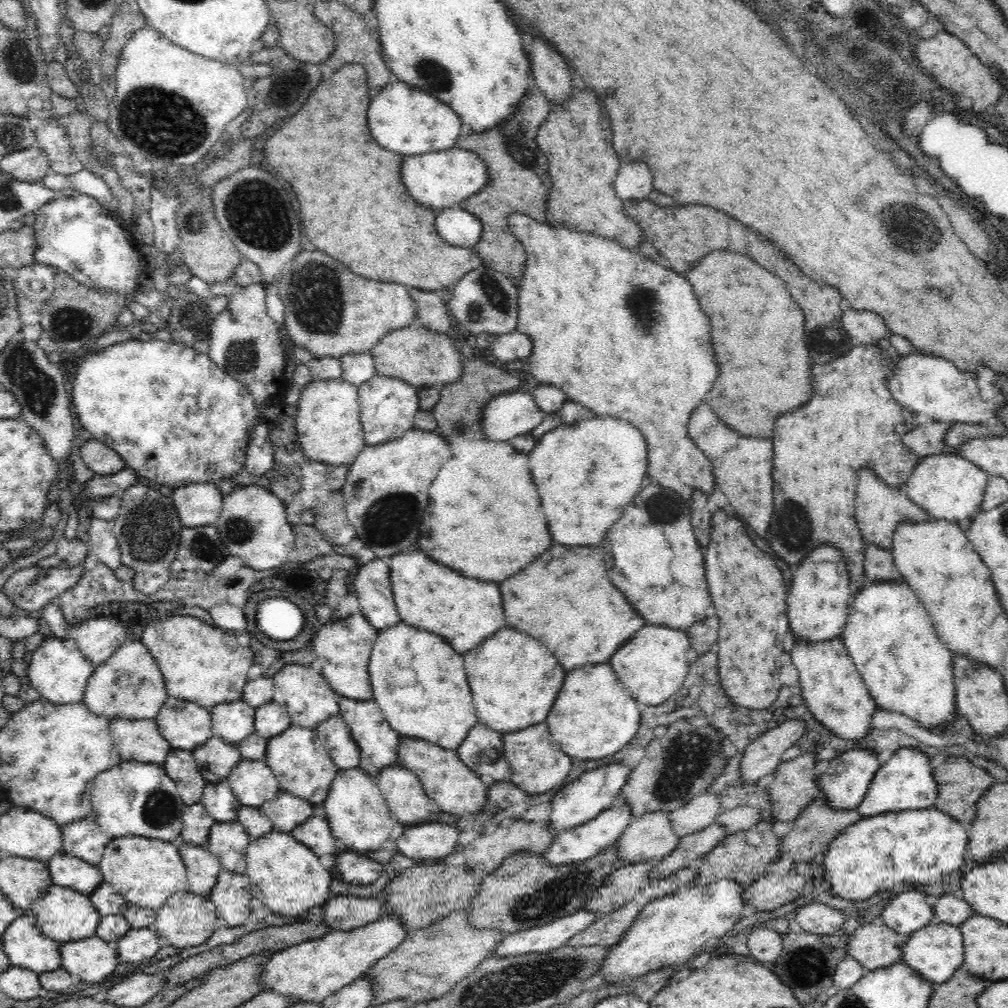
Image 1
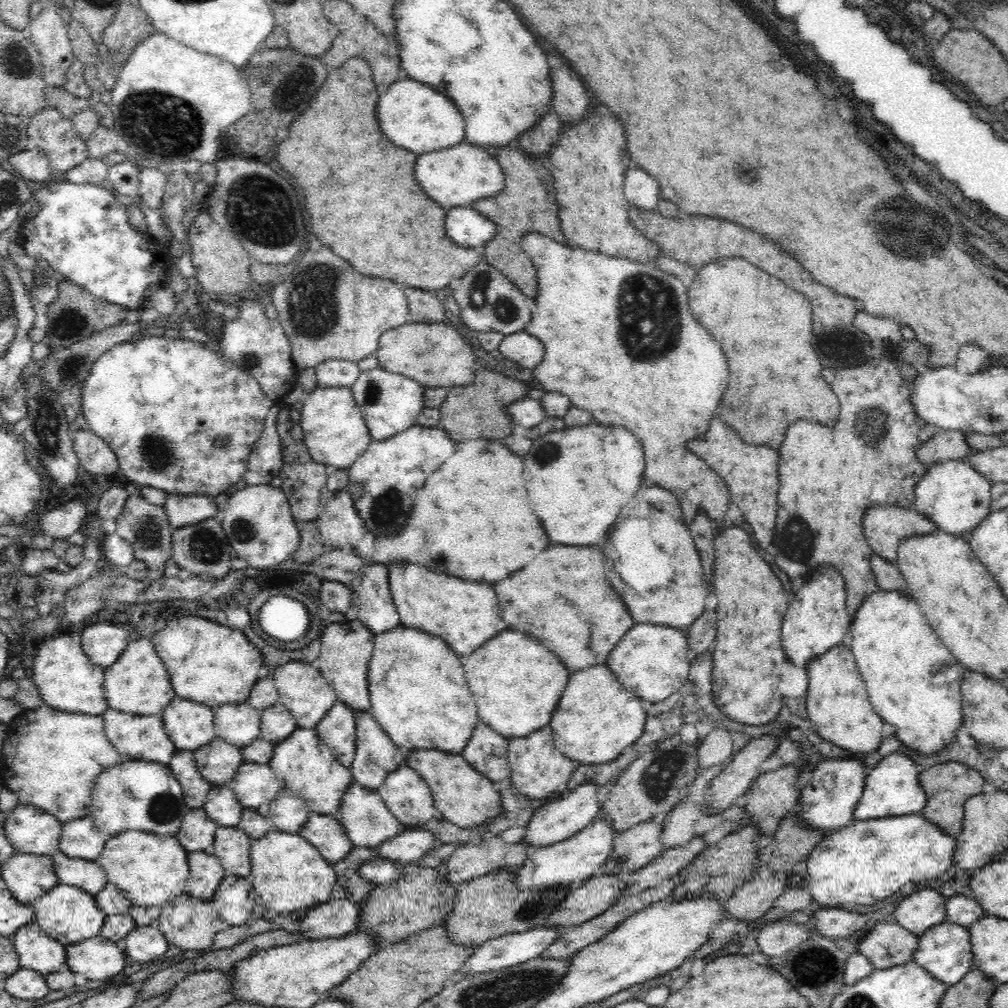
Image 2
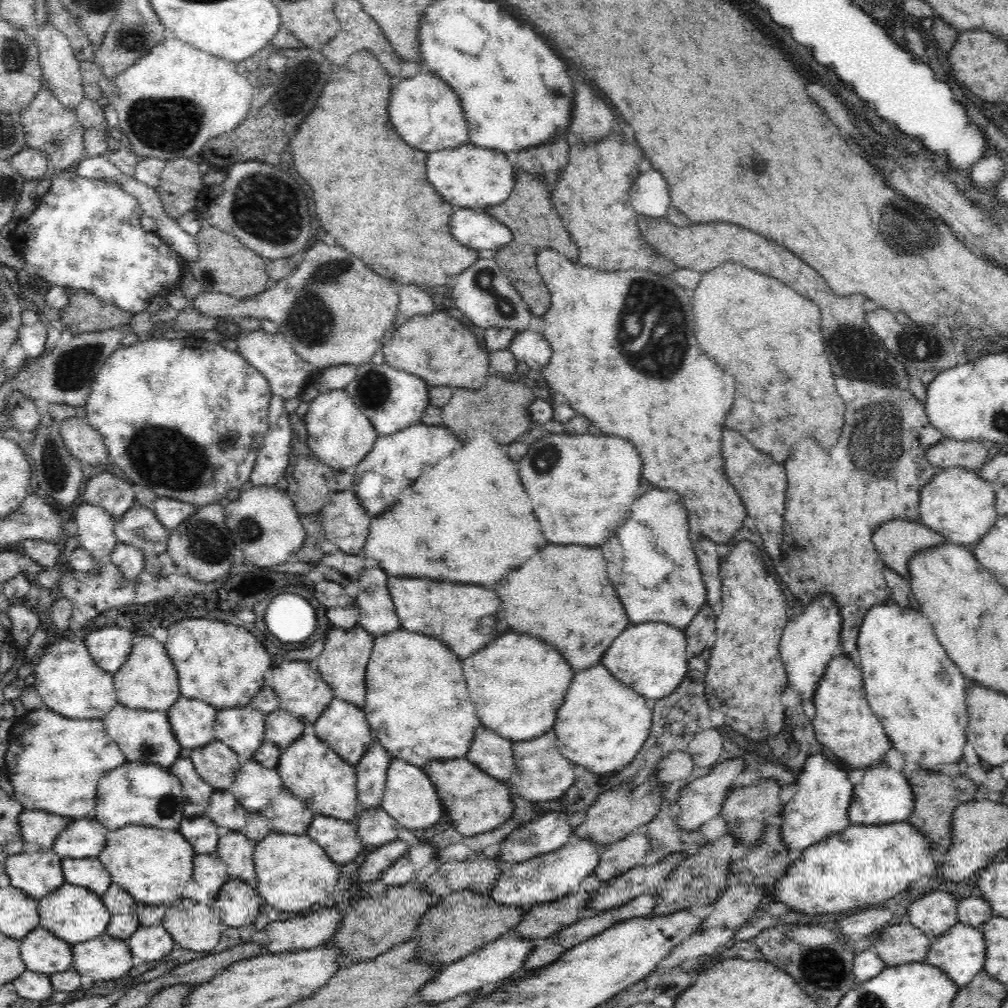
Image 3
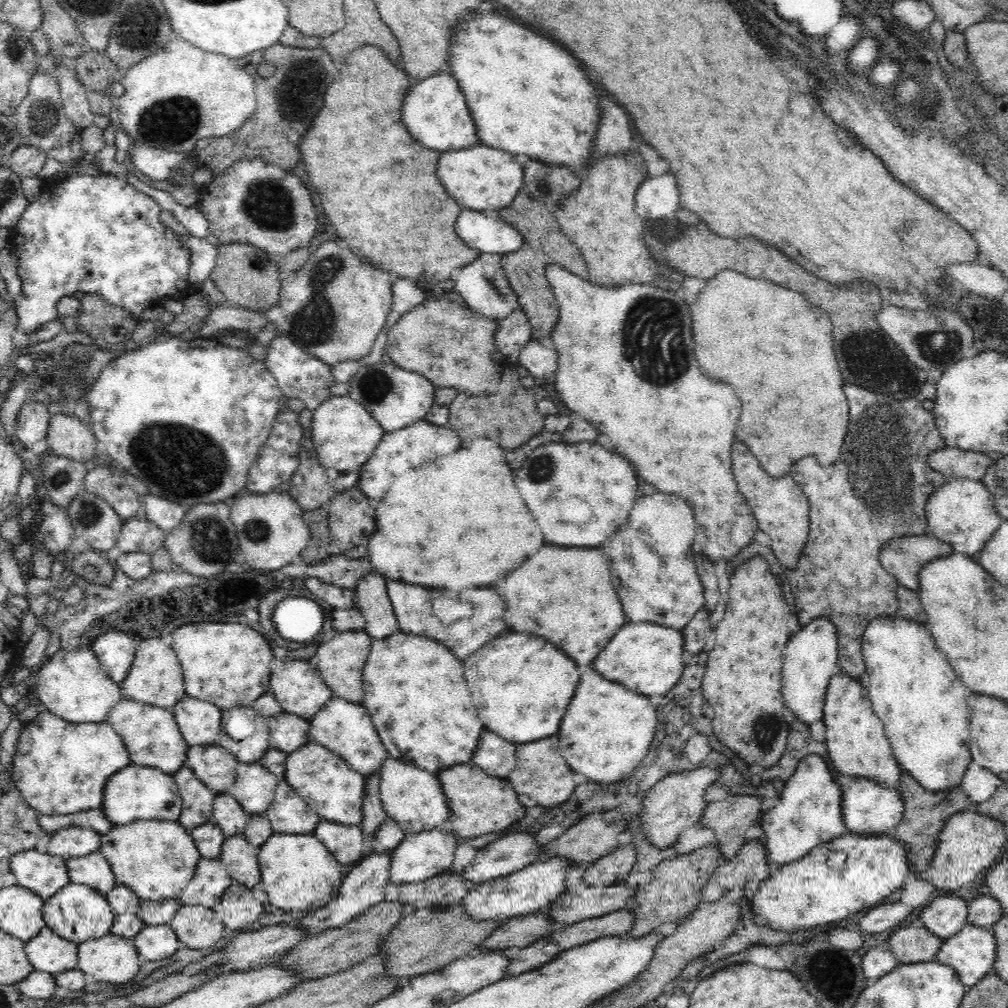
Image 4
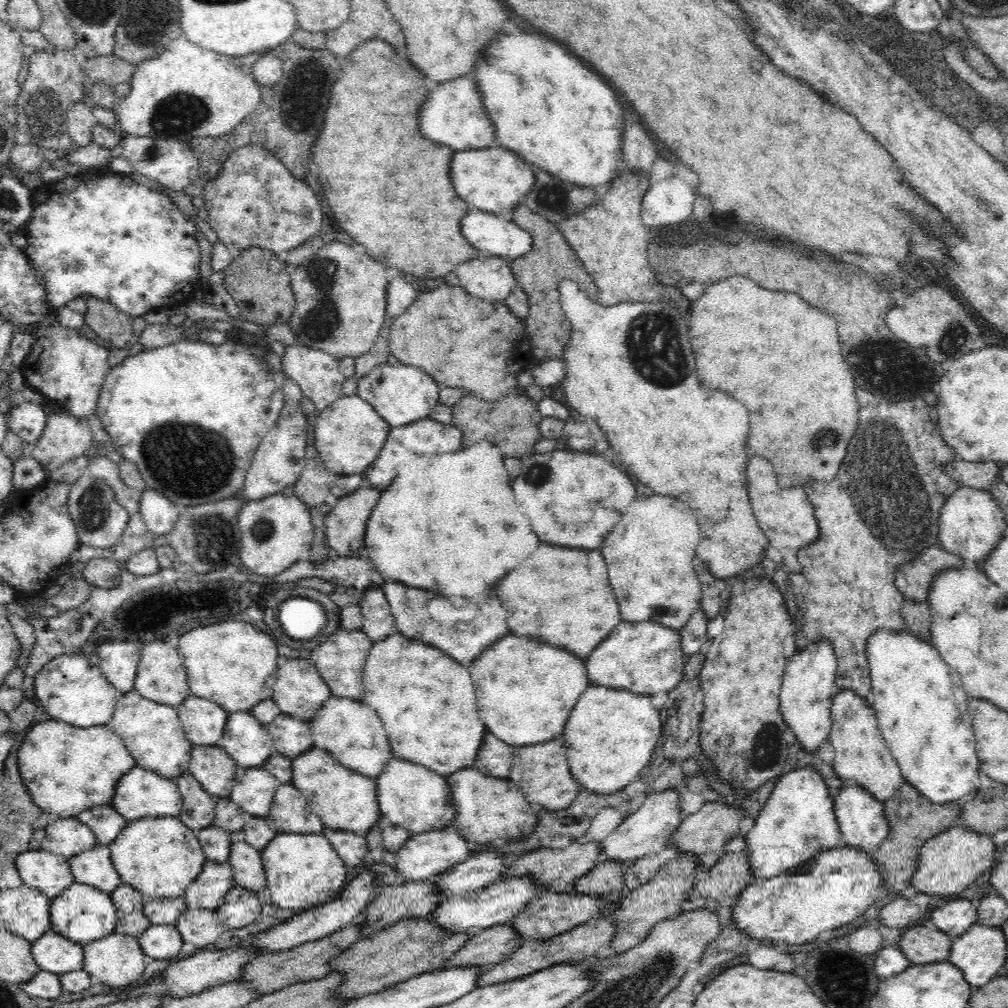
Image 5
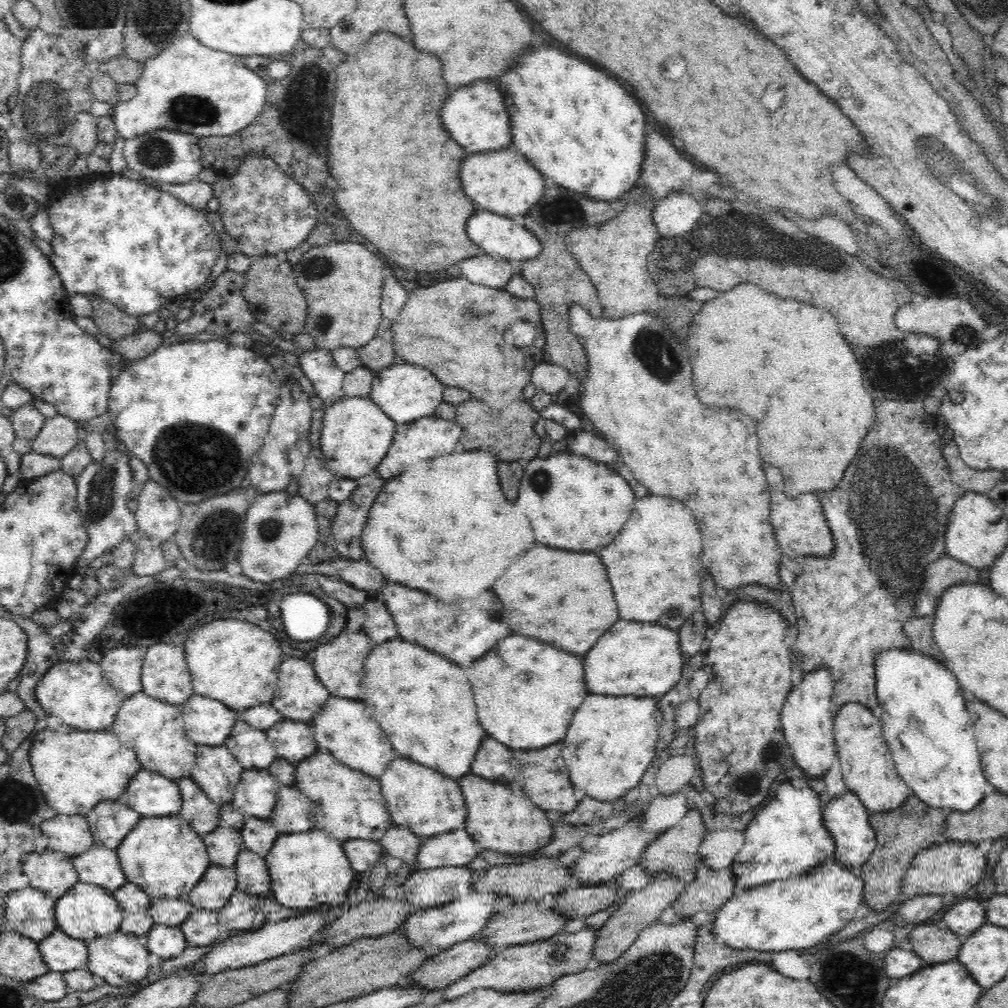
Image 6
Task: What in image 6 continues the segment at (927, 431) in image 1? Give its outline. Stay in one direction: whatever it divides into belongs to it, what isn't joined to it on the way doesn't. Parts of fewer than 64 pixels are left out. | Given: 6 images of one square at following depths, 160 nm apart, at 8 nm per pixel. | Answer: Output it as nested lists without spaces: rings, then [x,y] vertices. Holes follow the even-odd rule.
[[[953,441],[945,442],[942,452],[947,462],[950,479],[966,491],[987,495],[1002,480],[1003,471],[1001,470],[979,471],[969,467],[961,459],[959,448]]]

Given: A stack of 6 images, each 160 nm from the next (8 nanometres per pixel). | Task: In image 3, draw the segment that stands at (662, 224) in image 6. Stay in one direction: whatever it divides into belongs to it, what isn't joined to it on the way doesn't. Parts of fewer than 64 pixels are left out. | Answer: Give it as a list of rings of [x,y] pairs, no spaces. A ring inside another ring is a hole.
[[[655,168],[640,172],[629,190],[632,206],[638,215],[663,217],[671,206],[668,184]]]

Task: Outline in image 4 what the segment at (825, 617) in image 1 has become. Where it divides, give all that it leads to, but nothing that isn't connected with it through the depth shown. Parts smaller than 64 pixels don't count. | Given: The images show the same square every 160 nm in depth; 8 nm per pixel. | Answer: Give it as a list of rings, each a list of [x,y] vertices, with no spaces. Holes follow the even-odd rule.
[[[828,618],[812,620],[808,626],[802,626],[792,640],[788,640],[784,652],[784,680],[782,696],[786,706],[792,710],[791,717],[798,717],[802,723],[810,726],[816,720],[823,720],[823,706],[826,689],[831,676],[838,672],[839,648],[836,626]]]

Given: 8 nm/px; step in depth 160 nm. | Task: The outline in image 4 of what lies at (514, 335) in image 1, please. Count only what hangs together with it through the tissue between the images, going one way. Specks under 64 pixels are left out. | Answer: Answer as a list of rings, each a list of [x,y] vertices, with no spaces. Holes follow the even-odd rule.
[[[531,337],[520,351],[518,364],[528,369],[533,378],[547,378],[559,365],[559,352],[544,347],[538,339]]]

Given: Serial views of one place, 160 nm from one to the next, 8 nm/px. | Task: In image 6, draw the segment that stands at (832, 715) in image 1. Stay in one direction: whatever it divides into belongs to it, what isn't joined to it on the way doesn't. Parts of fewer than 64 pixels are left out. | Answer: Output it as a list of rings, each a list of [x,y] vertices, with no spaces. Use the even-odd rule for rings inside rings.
[[[846,703],[835,709],[834,737],[837,747],[837,758],[848,789],[860,798],[868,812],[893,811],[908,800],[911,789],[900,778],[886,740],[883,738],[883,727],[880,718],[868,707],[856,703]]]

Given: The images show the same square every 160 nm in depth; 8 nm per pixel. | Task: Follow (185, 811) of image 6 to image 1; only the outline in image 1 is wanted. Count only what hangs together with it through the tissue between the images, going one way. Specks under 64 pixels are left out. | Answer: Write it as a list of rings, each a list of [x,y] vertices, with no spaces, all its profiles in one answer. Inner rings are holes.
[[[172,749],[164,764],[185,805],[200,803],[207,780],[199,772],[193,751]]]

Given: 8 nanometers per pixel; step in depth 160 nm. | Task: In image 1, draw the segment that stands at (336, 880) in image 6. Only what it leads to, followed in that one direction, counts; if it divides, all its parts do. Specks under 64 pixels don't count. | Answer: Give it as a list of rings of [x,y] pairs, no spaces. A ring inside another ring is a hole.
[[[272,830],[260,838],[251,839],[245,855],[245,874],[249,877],[252,896],[260,899],[272,912],[280,916],[298,916],[330,899],[330,870],[324,870],[318,856],[290,833]]]

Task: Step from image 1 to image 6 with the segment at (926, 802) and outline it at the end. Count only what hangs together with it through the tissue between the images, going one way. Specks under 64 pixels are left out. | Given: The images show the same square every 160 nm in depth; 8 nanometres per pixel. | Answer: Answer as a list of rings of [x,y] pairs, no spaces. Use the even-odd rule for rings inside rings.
[[[848,791],[842,794],[840,798],[831,799],[830,803],[823,808],[822,816],[824,825],[832,833],[832,839],[836,843],[833,858],[839,864],[848,868],[849,872],[861,875],[864,864],[866,864],[869,856],[877,846],[876,831],[870,824],[870,812],[854,792]]]

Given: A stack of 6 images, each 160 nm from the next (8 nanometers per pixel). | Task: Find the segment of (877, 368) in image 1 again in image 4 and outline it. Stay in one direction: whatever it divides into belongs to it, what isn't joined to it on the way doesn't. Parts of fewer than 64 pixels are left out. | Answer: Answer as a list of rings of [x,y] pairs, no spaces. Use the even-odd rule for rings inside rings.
[[[844,384],[844,392],[850,404],[850,428],[840,458],[830,468],[822,467],[814,456],[802,458],[790,467],[790,475],[804,490],[810,502],[810,528],[808,542],[798,558],[798,568],[796,570],[786,568],[784,572],[790,578],[790,586],[796,596],[796,614],[800,616],[800,624],[806,626],[810,620],[818,616],[828,616],[836,626],[838,635],[838,669],[854,679],[865,681],[865,660],[861,651],[861,642],[868,623],[878,615],[900,616],[896,595],[899,582],[882,568],[878,560],[880,548],[896,534],[898,534],[896,537],[928,534],[925,519],[927,500],[936,488],[948,481],[945,475],[929,465],[928,455],[946,447],[947,444],[940,436],[934,413],[924,409],[921,400],[915,398],[896,400],[868,392],[866,388],[854,384]]]

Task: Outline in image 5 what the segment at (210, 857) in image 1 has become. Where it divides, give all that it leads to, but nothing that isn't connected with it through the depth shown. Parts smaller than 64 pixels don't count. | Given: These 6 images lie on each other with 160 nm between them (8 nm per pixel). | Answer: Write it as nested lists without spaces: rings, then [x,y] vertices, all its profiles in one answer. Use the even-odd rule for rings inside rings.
[[[206,859],[202,872],[182,896],[190,908],[212,910],[224,904],[225,896],[233,886],[233,871],[229,862],[216,863]]]

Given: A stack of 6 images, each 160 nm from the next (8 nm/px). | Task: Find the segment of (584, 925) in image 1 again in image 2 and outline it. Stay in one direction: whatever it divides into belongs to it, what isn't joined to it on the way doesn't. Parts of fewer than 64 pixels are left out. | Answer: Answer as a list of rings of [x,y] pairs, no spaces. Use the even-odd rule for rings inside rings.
[[[540,927],[526,932],[514,932],[507,935],[497,936],[492,940],[487,940],[484,944],[475,948],[472,956],[466,960],[466,964],[460,968],[457,973],[458,976],[462,975],[475,975],[485,972],[499,971],[500,969],[507,969],[516,964],[522,964],[538,958],[542,955],[544,950],[548,950],[562,934],[556,927]]]

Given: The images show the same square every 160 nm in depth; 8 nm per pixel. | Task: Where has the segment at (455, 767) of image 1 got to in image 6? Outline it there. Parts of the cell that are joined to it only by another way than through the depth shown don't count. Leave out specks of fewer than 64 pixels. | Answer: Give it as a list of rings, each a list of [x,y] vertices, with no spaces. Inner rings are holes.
[[[470,773],[458,781],[468,807],[464,828],[477,845],[516,856],[532,854],[552,840],[553,826],[545,810],[536,807],[519,787],[493,783]]]

